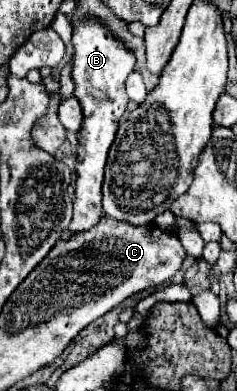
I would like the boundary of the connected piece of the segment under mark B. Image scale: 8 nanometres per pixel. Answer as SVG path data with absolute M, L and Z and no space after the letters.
M88 18L80 22L72 36L74 44L74 60L72 60L72 80L74 80L74 96L82 106L82 126L78 130L78 146L76 146L76 198L74 198L74 216L64 232L64 240L94 228L104 216L102 210L102 180L108 148L114 142L118 122L122 120L128 104L128 94L124 90L124 80L134 70L134 54L110 32L106 32L96 18Z

